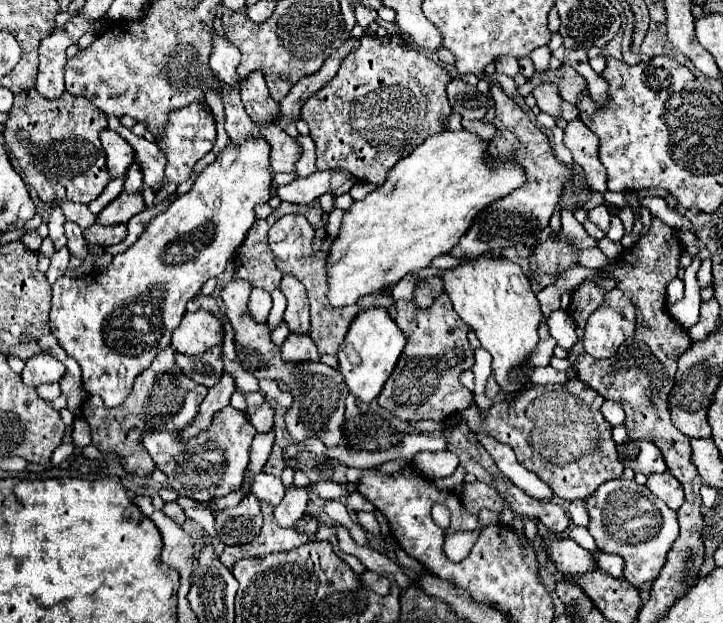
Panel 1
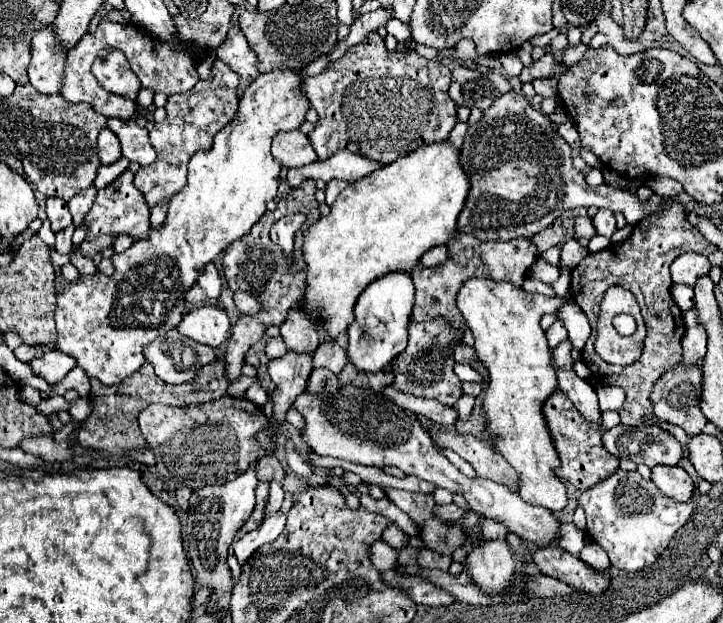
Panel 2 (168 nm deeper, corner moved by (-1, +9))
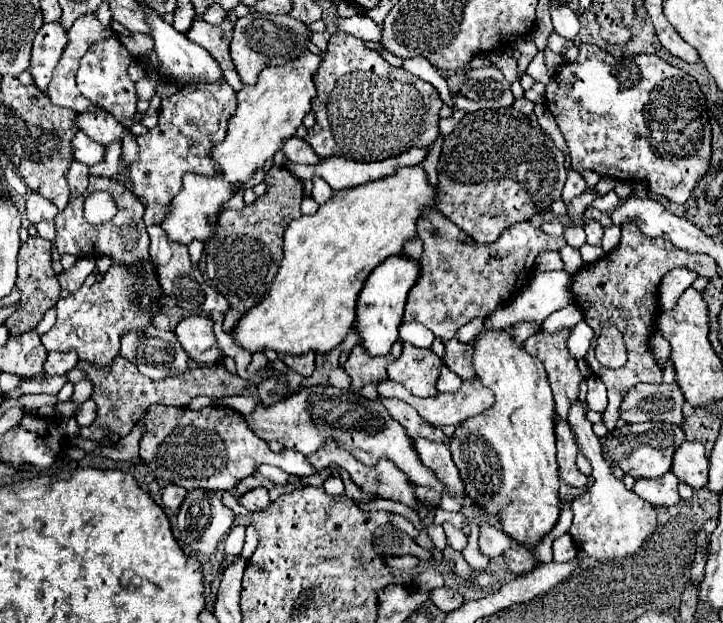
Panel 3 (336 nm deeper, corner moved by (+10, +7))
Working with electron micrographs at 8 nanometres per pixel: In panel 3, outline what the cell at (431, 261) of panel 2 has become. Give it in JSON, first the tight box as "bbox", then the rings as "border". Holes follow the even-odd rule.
{"bbox":[403,238,423,260],"border":[[[413,238],[413,240],[409,240],[407,244],[405,244],[405,250],[403,250],[405,254],[409,254],[409,260],[419,260],[421,258],[421,252],[423,252],[423,244],[421,244],[421,240],[419,238]]]}

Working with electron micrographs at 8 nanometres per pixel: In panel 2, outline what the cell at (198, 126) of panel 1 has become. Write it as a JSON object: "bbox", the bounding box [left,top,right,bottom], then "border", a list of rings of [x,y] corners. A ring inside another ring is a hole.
{"bbox":[134,60,238,208],"border":[[[216,60],[212,64],[212,74],[208,80],[198,80],[198,84],[188,94],[168,96],[166,118],[150,130],[150,142],[158,154],[154,164],[142,166],[134,176],[134,186],[144,194],[146,202],[154,208],[164,200],[170,200],[186,184],[186,166],[190,158],[200,150],[210,150],[216,132],[236,118],[238,112],[238,74]]]}

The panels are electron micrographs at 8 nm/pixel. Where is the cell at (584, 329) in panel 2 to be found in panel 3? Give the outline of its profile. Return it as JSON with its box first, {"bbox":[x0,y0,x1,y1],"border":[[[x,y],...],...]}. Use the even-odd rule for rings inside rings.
{"bbox":[567,322,593,360],"border":[[[581,322],[581,324],[573,326],[573,330],[567,338],[567,348],[569,348],[569,352],[575,360],[585,358],[591,338],[593,338],[593,330],[587,326],[587,322]]]}

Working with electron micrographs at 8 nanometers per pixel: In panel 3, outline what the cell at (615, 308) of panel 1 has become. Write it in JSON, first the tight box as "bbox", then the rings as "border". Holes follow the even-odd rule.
{"bbox":[595,322,627,368],"border":[[[603,322],[601,324],[601,334],[597,338],[597,348],[595,348],[595,358],[599,360],[601,366],[605,368],[623,368],[627,360],[627,348],[621,332],[617,326]]]}

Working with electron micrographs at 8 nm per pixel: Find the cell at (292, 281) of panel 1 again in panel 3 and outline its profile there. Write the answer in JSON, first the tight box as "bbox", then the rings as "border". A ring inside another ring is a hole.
{"bbox":[279,352,315,376],"border":[[[307,352],[307,354],[301,354],[301,356],[285,356],[285,354],[279,354],[279,358],[289,368],[297,370],[303,376],[309,376],[315,370],[315,354],[313,352]]]}

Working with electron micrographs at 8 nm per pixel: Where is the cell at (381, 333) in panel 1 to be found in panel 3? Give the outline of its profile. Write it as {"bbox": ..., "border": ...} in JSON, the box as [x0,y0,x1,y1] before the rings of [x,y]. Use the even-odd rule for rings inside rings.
{"bbox":[355,256,419,356],"border":[[[391,256],[383,264],[379,264],[369,278],[357,298],[355,306],[355,330],[359,334],[359,342],[363,344],[369,356],[385,356],[389,348],[399,340],[399,324],[403,318],[403,306],[407,300],[407,292],[415,284],[419,276],[419,264],[409,260],[407,256]]]}

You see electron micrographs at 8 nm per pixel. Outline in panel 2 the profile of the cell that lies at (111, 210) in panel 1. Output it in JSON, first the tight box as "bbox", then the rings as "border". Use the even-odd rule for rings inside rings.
{"bbox":[82,170,150,242],"border":[[[126,170],[122,176],[118,176],[114,182],[110,182],[106,188],[98,190],[90,212],[82,220],[82,226],[88,228],[86,230],[86,240],[94,240],[100,234],[116,234],[116,236],[126,234],[134,242],[148,238],[150,206],[144,200],[144,196],[140,194],[140,190],[136,190],[136,186],[132,186],[132,178],[134,178],[134,174],[130,170]]]}

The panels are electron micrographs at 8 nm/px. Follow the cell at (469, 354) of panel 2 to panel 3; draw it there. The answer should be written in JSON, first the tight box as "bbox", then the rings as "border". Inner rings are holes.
{"bbox":[399,324,435,348],"border":[[[401,324],[399,326],[399,338],[403,342],[409,342],[409,344],[415,344],[415,346],[421,346],[421,348],[431,348],[431,344],[435,342],[435,336],[431,330],[427,330],[423,324]]]}

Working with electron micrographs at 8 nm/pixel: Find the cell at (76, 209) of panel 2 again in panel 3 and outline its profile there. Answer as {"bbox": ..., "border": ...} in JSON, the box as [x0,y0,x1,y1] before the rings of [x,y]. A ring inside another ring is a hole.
{"bbox":[67,160,89,198],"border":[[[77,160],[71,162],[71,168],[67,170],[67,184],[71,188],[71,198],[85,194],[85,190],[87,190],[87,178],[89,178],[87,170],[89,168],[85,164],[81,164]]]}

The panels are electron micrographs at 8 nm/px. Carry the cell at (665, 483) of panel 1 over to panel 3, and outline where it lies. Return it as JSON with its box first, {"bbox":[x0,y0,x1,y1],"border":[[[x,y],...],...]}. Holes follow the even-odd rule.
{"bbox":[635,472,681,506],"border":[[[667,472],[661,478],[639,478],[635,482],[635,492],[653,506],[675,506],[681,500],[679,478],[673,472]]]}

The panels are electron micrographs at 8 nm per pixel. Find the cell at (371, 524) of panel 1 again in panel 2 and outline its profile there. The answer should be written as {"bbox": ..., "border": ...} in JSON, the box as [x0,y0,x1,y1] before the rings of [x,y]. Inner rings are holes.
{"bbox":[382,524,408,548],"border":[[[396,524],[388,526],[388,530],[384,530],[382,540],[384,540],[386,544],[394,546],[394,548],[404,548],[404,546],[408,546],[408,536],[406,536]]]}

